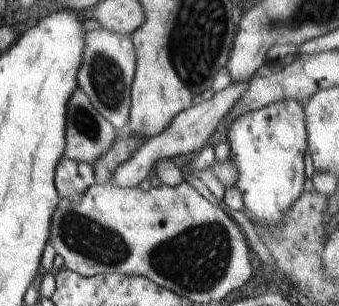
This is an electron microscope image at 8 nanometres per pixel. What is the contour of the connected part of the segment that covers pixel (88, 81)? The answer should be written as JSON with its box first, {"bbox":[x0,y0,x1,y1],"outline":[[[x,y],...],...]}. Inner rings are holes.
{"bbox":[78,28,136,133],"outline":[[[104,28],[86,33],[82,63],[78,69],[78,85],[88,95],[92,107],[113,125],[118,133],[127,131],[130,121],[131,85],[135,76],[136,56],[131,35],[122,35]]]}

